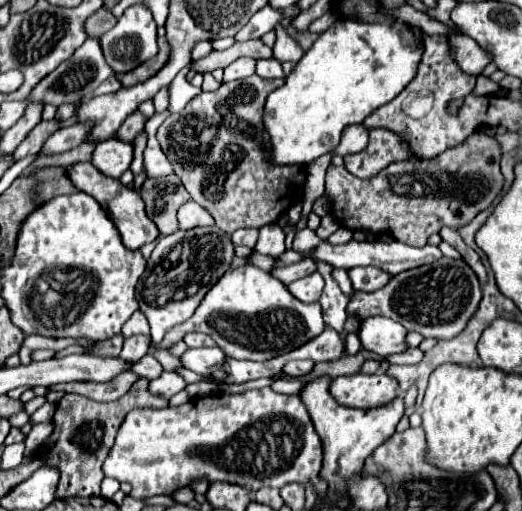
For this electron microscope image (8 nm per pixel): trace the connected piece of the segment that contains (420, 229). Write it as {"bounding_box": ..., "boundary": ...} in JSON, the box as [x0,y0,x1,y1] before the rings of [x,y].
{"bounding_box":[325,130,505,246],"boundary":[[[477,130],[467,138],[467,142],[461,142],[455,148],[449,148],[439,158],[395,162],[367,182],[349,174],[345,166],[331,164],[325,176],[325,194],[331,198],[331,204],[333,204],[331,212],[335,214],[341,226],[347,226],[351,230],[365,230],[365,232],[371,230],[375,234],[389,232],[395,240],[405,242],[409,246],[425,246],[429,236],[437,234],[443,226],[461,228],[469,224],[479,212],[493,206],[505,182],[499,160],[501,160],[501,144],[495,140],[495,136],[489,136]]]}

